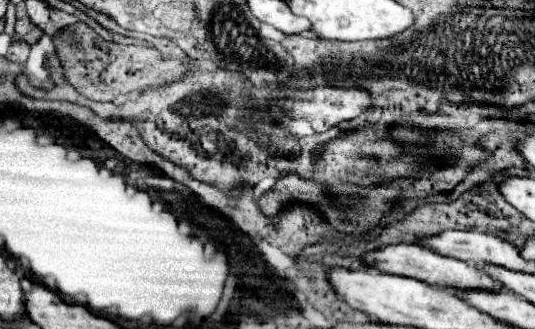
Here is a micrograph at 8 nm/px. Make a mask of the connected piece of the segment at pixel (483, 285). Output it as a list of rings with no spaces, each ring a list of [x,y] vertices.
[[[416,244],[386,246],[384,250],[366,254],[366,260],[376,270],[382,270],[386,274],[396,274],[396,276],[422,280],[422,282],[432,284],[432,286],[444,286],[444,288],[456,288],[456,290],[484,290],[484,292],[504,290],[504,286],[498,284],[498,280],[490,280],[490,276],[486,276],[484,272],[478,272],[478,268],[474,268],[472,264],[466,264],[462,260],[454,260],[454,258],[448,258],[448,256],[440,256],[432,250],[428,250],[424,246],[416,246]]]

